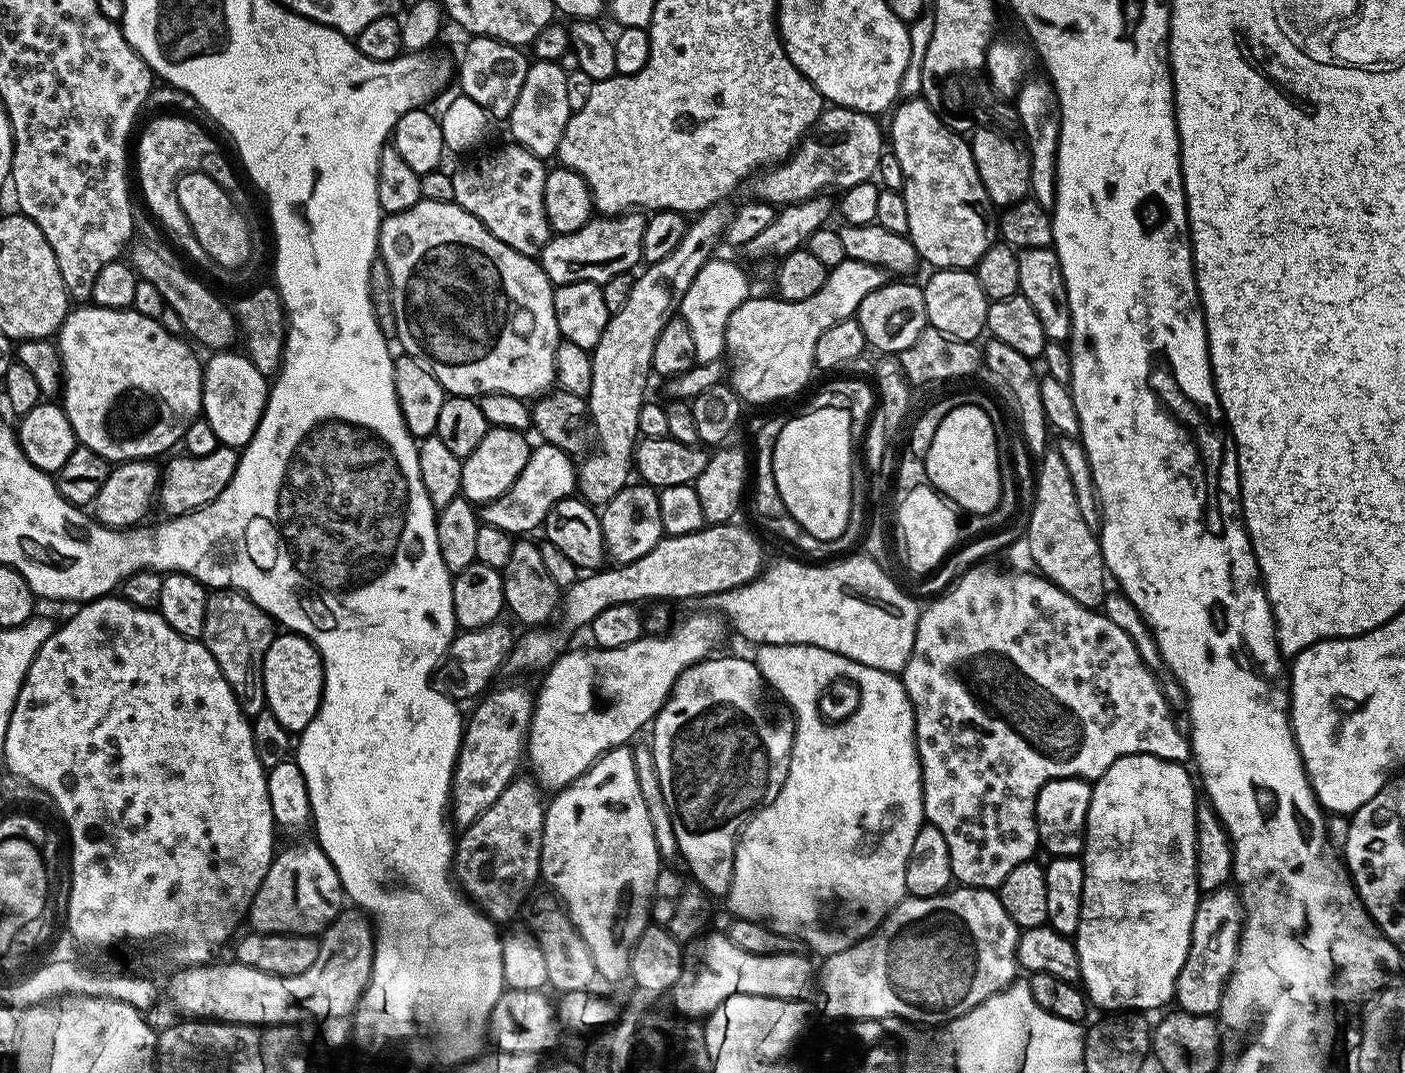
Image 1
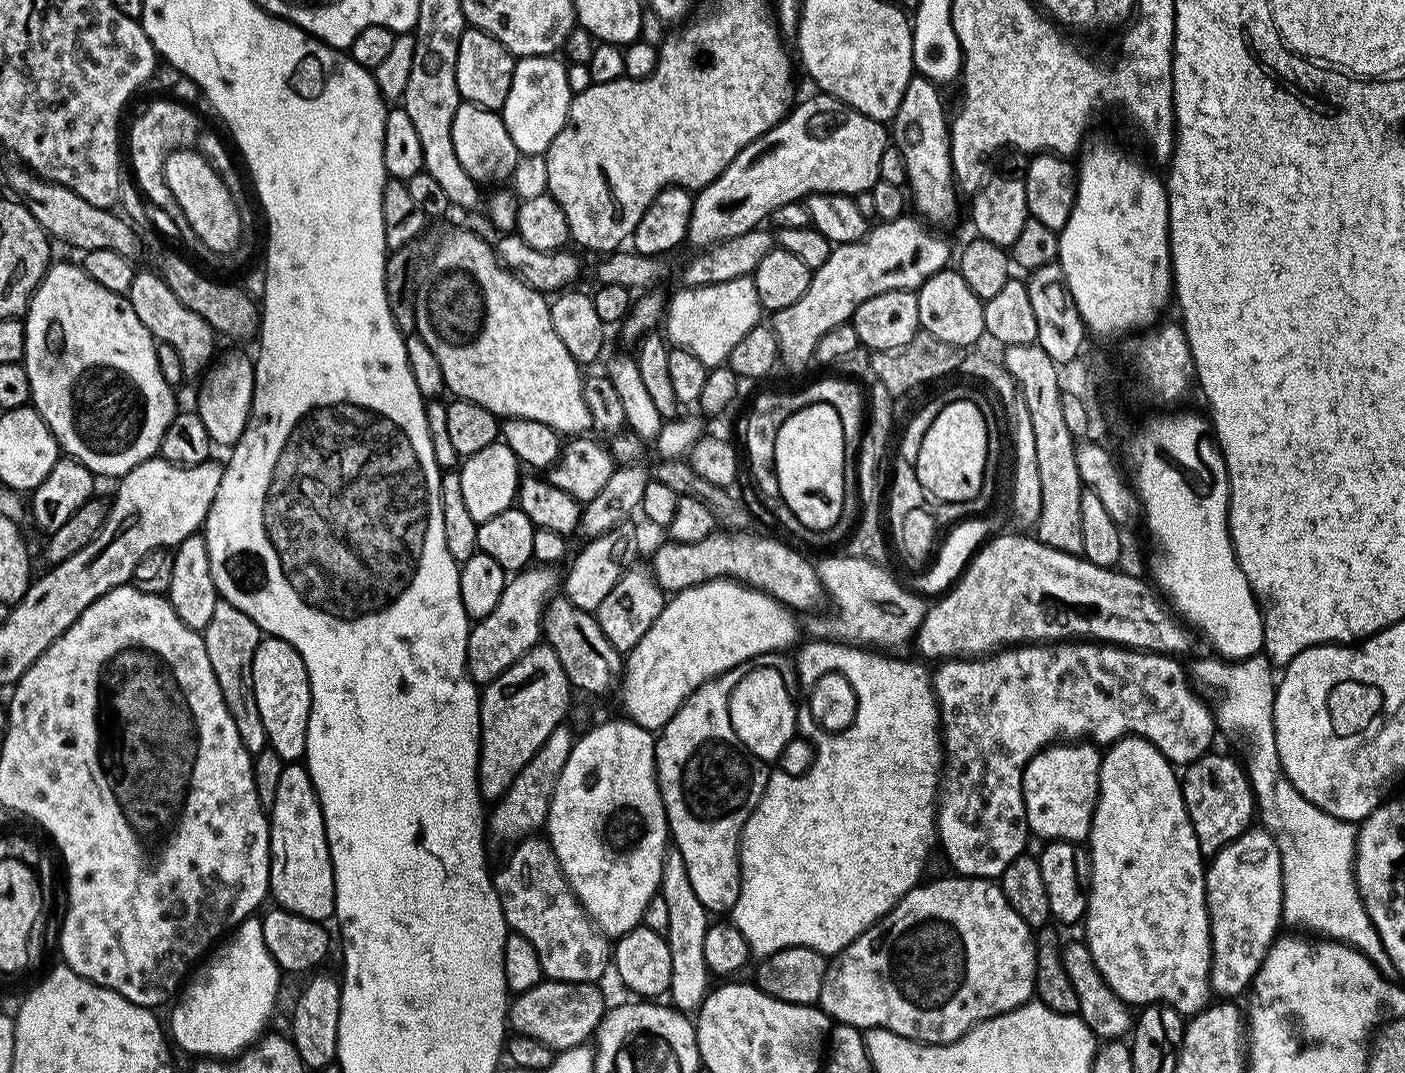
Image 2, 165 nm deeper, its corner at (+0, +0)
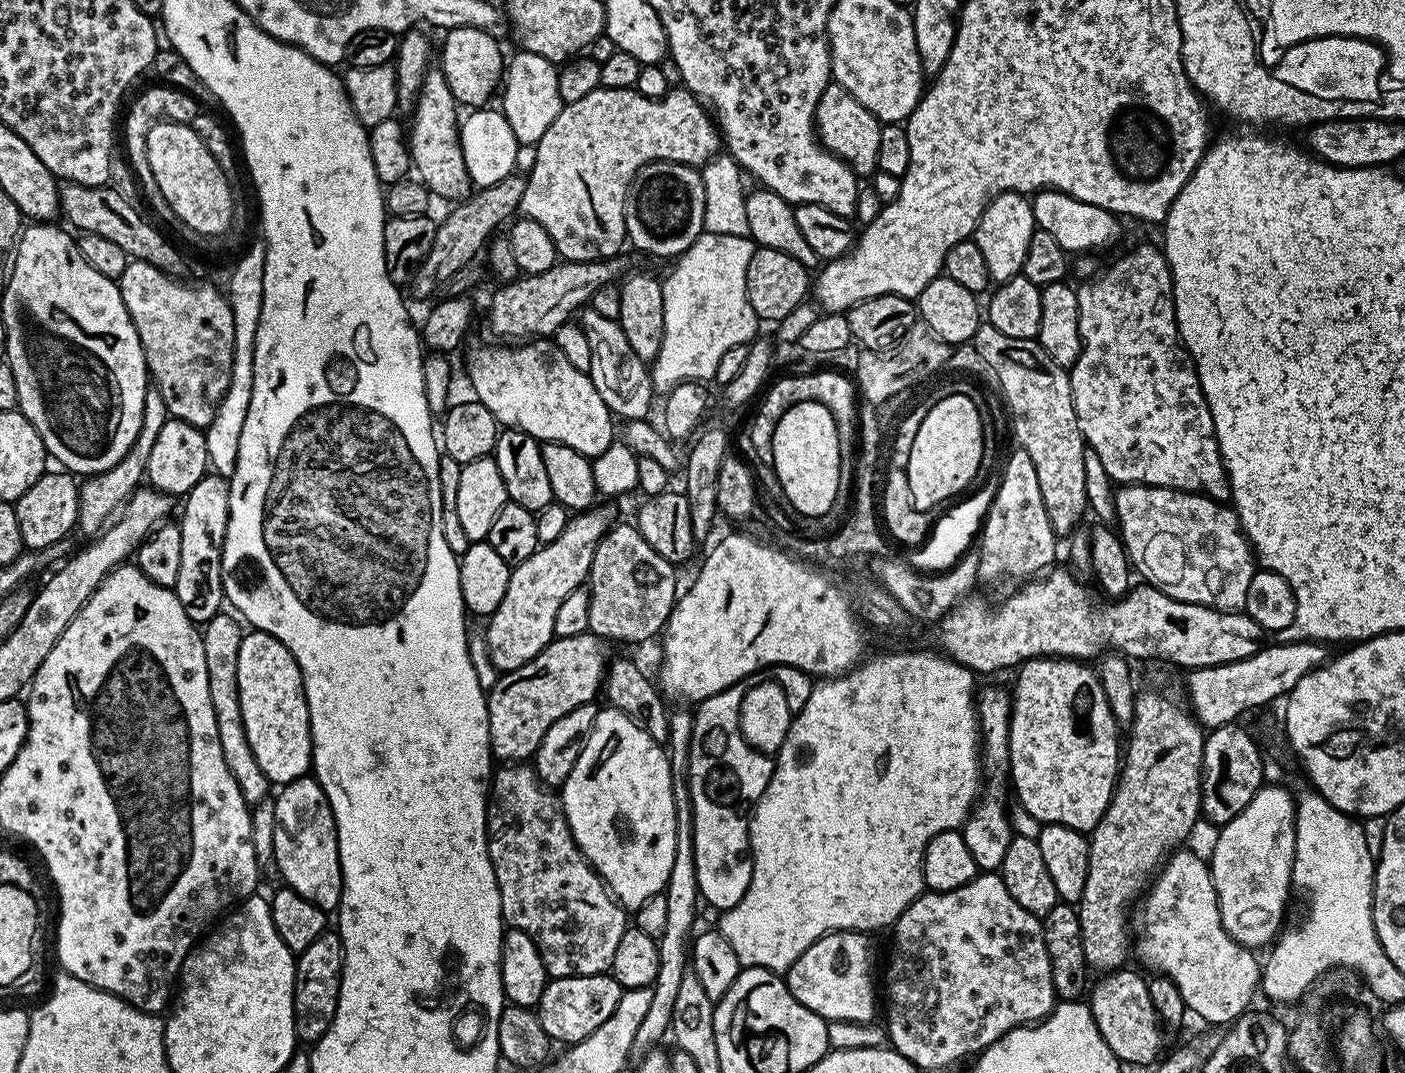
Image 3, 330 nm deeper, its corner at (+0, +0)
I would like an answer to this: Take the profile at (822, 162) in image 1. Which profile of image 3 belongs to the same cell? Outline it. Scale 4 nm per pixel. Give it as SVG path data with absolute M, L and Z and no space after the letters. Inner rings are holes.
M829 82L816 107L816 134L824 149L833 152L838 159L845 160L856 171L857 177L868 178L877 171L878 134L881 127L881 121L870 114L870 110L866 110L866 106L862 106L862 102L850 94L850 90Z

